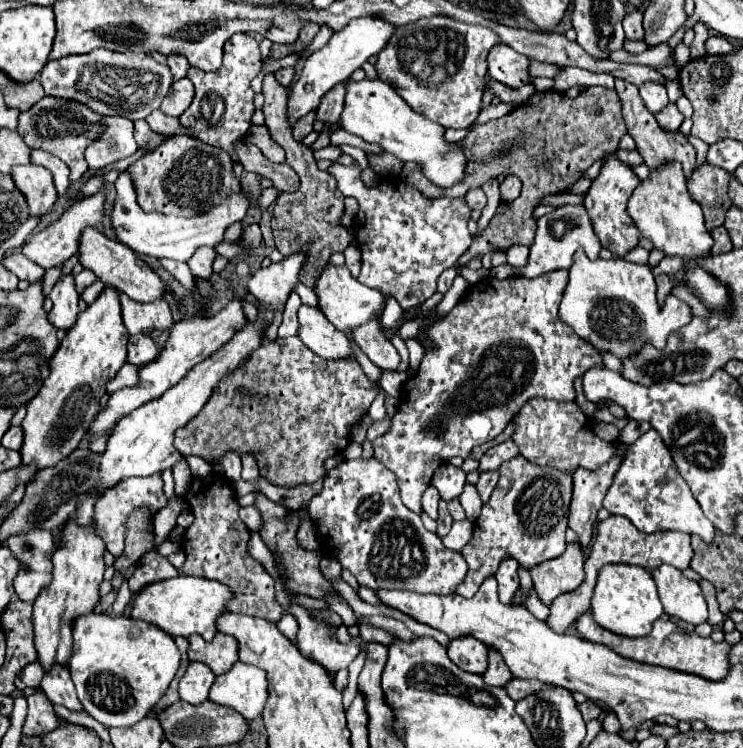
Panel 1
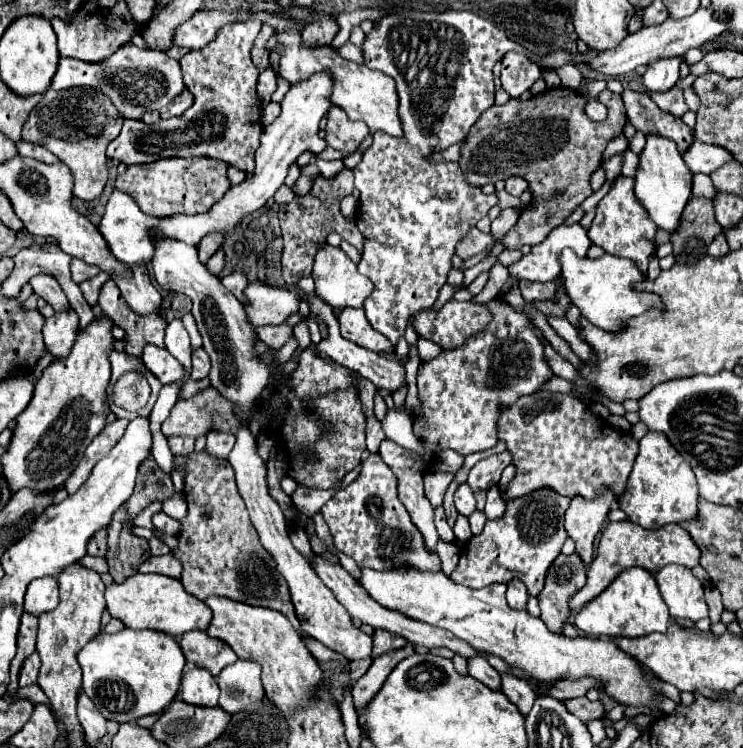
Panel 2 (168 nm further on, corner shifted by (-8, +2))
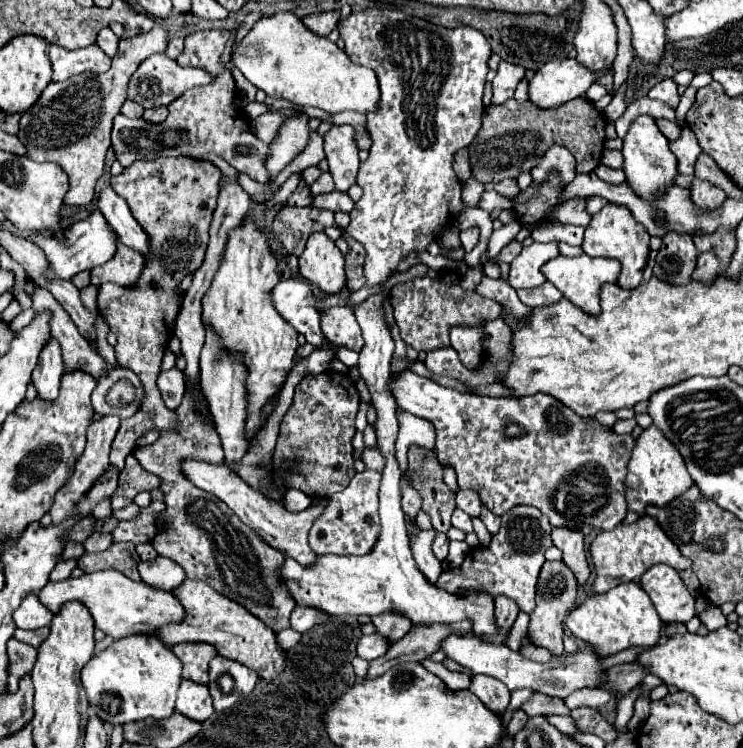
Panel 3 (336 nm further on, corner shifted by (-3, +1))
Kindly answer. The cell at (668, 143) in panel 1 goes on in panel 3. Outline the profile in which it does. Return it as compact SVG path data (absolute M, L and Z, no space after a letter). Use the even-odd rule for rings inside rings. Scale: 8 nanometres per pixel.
M656 119L656 123L658 123L658 129L666 135L666 139L668 141L676 141L678 137L680 137L680 127L674 123L674 121L666 121L666 119Z

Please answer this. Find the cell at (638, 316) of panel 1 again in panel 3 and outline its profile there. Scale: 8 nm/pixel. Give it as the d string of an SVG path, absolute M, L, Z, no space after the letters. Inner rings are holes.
M558 255L554 259L550 259L546 265L542 265L542 273L546 277L546 281L550 281L554 287L558 287L562 291L562 295L572 301L576 307L580 307L582 311L590 313L590 315L598 315L600 313L600 303L598 303L598 293L600 287L608 281L614 281L614 277L618 277L620 273L620 265L614 259L604 259L604 257L588 257L588 255L580 255L580 257L564 257Z

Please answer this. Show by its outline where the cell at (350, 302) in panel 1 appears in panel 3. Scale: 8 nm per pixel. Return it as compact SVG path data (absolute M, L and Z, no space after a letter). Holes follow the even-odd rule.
M324 231L308 237L302 257L298 257L298 273L324 293L336 293L346 287L344 257Z

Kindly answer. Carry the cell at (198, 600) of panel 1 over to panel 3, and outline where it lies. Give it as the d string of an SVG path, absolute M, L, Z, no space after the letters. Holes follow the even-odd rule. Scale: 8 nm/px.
M106 569L90 575L82 575L80 579L64 579L58 583L46 583L44 589L38 593L38 601L48 607L54 615L60 607L68 601L80 601L92 615L94 627L110 635L112 639L122 639L134 633L154 633L162 625L182 621L182 605L170 593L162 589L150 589L142 581L130 581L126 575L118 573L116 569Z

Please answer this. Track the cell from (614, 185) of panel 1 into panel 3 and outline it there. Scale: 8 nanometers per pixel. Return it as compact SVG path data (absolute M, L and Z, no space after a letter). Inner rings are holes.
M608 203L600 213L592 217L590 225L586 227L582 251L590 257L612 257L620 261L622 273L618 275L616 285L622 289L634 289L642 283L642 271L646 267L648 253L650 253L650 235L646 233L644 225L634 221L632 213L626 207Z

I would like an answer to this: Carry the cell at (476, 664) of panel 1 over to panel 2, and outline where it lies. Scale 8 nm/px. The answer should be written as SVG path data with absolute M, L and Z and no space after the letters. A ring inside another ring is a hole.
M473 656L469 658L469 664L467 664L467 670L473 678L477 678L479 682L487 684L489 688L493 690L499 690L499 684L501 684L501 674L487 662L485 656Z

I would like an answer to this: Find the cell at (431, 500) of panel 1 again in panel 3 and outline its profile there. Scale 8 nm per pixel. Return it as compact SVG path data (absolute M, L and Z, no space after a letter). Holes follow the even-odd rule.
M436 533L436 539L434 539L434 545L432 545L432 551L434 555L442 561L446 555L448 555L448 537L444 533Z

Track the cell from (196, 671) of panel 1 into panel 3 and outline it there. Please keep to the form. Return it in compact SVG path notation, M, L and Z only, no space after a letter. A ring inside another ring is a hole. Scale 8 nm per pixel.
M182 681L178 691L178 701L176 701L176 711L198 723L206 721L214 713L208 687L194 685L194 681Z

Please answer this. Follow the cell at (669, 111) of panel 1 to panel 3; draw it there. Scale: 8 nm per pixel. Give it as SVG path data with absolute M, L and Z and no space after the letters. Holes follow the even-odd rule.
M664 79L664 81L656 83L656 85L648 91L648 97L660 99L660 101L664 101L664 103L668 103L670 107L676 109L676 107L678 107L678 101L680 101L676 87L678 87L678 85L674 83L674 79Z

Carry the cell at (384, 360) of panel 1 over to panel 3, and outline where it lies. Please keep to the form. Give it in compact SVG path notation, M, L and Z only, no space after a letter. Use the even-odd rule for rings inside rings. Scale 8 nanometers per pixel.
M324 307L320 311L320 329L334 345L344 345L352 351L362 349L360 325L356 323L354 311L350 307Z

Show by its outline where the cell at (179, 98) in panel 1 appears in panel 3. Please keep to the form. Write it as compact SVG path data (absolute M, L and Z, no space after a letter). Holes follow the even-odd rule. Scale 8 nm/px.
M158 107L158 109L146 109L142 113L142 119L150 121L150 123L162 123L162 121L166 121L166 115L168 115L168 109L166 107Z

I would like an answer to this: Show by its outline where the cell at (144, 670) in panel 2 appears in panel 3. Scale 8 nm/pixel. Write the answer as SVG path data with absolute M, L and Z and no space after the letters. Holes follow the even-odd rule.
M130 635L114 641L106 651L88 661L82 669L82 685L92 711L104 723L122 725L148 717L166 719L174 713L180 671L182 663L178 657L154 635Z

